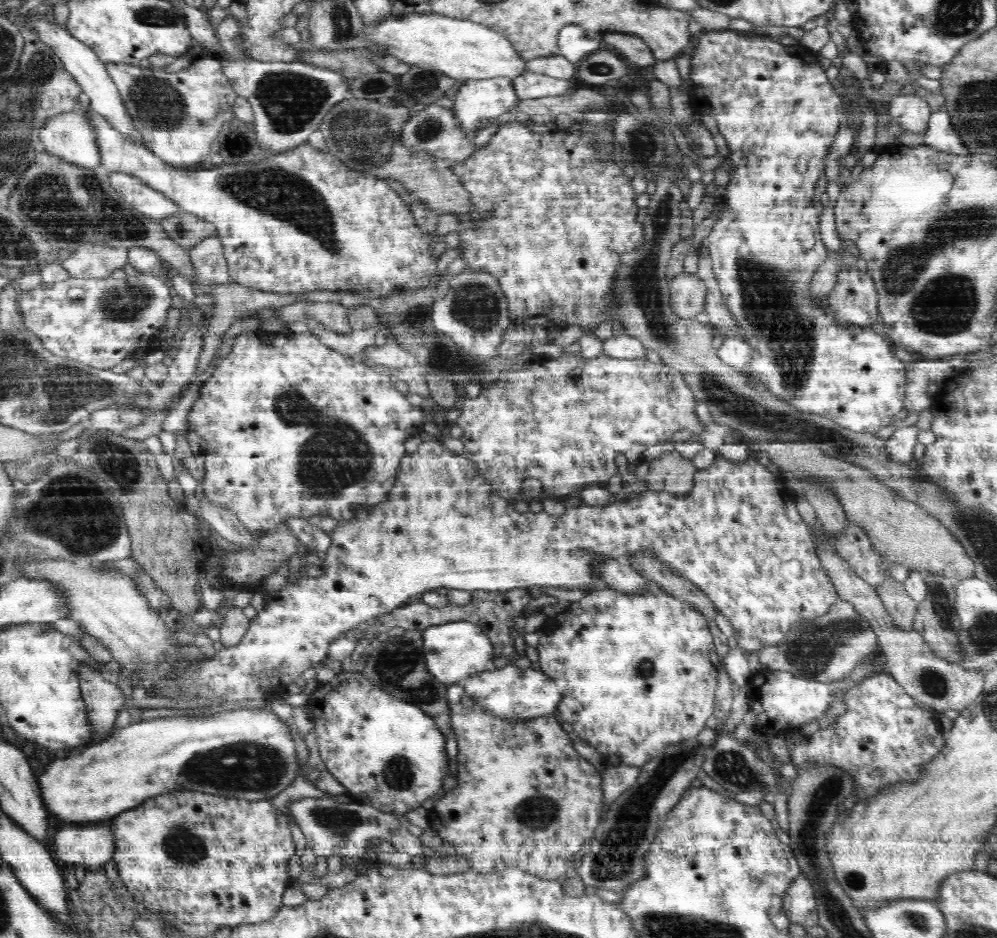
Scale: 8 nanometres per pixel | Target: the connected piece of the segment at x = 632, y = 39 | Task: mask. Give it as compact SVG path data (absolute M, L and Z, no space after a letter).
M605 32L603 39L608 46L614 48L616 53L624 56L626 61L632 62L640 68L654 65L657 62L651 48L643 42L643 38L637 37L635 34Z

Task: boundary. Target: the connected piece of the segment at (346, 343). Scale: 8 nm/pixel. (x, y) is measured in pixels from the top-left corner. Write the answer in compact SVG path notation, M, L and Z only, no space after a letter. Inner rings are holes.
M307 320L309 328L311 328L313 332L317 332L324 346L354 359L357 363L359 360L356 358L356 354L363 352L364 348L374 345L374 335L377 334L378 330L392 326L389 321L383 323L383 321L380 320L380 322L381 324L376 329L352 331L348 335L340 335L328 331L323 325L320 325L317 320Z

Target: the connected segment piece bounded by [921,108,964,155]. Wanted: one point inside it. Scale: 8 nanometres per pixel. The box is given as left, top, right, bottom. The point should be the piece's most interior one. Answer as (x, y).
(940, 135)

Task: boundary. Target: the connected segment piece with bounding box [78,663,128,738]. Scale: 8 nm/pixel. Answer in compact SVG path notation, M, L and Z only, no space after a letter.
M81 664L78 678L93 736L102 738L114 726L128 695L116 684L106 681L100 670L88 664Z

